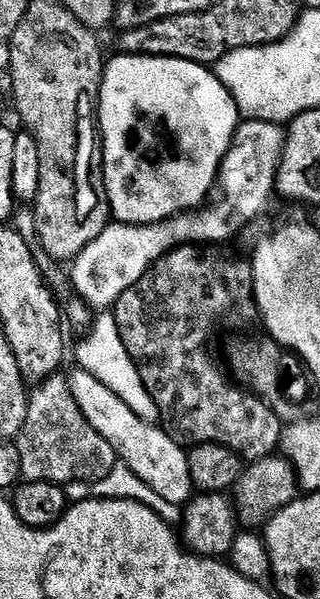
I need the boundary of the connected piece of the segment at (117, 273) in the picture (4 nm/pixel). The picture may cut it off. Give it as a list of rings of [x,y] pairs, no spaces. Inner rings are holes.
[[[243,119],[239,123],[235,130],[231,148],[224,154],[223,164],[220,166],[216,185],[217,193],[220,192],[220,198],[216,205],[209,205],[206,209],[191,214],[176,215],[154,225],[132,226],[115,220],[110,222],[107,228],[95,240],[91,241],[80,254],[77,254],[71,263],[73,266],[70,272],[70,280],[77,292],[75,295],[93,311],[113,309],[119,303],[121,296],[126,291],[132,290],[152,264],[162,256],[179,246],[207,246],[206,244],[230,240],[238,232],[237,226],[230,224],[234,218],[241,218],[242,221],[248,222],[266,213],[272,204],[272,194],[274,198],[276,192],[277,168],[280,166],[282,153],[279,147],[272,148],[271,140],[266,138],[266,130],[268,130],[268,124],[264,121]]]

